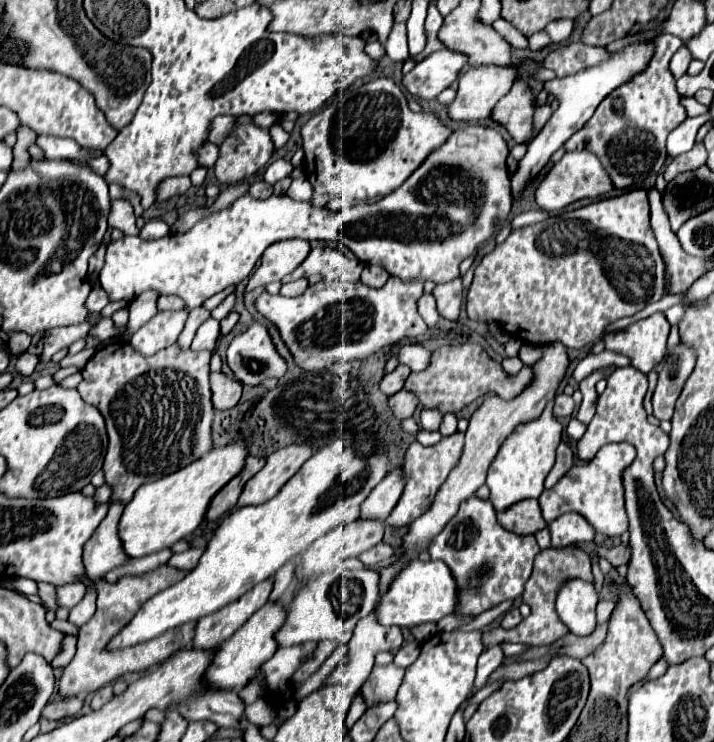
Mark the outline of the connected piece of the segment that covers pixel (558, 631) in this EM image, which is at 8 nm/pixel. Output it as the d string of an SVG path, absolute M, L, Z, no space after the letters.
M566 545L564 549L556 549L556 547L542 549L542 551L536 555L534 569L532 569L532 577L526 581L526 585L524 585L524 593L522 593L522 599L524 599L524 601L532 607L532 613L530 613L530 617L522 619L522 623L513 629L506 630L501 626L498 626L502 629L502 633L506 633L506 631L508 631L508 637L506 637L506 641L500 641L500 643L496 643L496 645L503 642L510 642L528 643L528 645L538 647L538 645L548 645L548 643L554 643L556 639L564 637L564 635L568 633L569 629L562 623L560 617L556 615L556 609L554 609L554 597L556 597L556 589L558 589L560 581L566 581L566 579L572 579L572 577L580 577L580 579L584 579L584 581L592 581L592 571L590 571L590 555L588 555L584 549L580 549L578 545Z

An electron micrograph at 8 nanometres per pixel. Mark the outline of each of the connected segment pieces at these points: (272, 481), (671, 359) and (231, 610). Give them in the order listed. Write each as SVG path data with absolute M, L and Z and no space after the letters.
M288 445L274 451L266 465L244 485L240 493L238 507L258 505L272 499L282 485L302 467L306 459L310 459L312 449L308 445Z
M678 345L672 351L672 355L668 355L664 359L664 363L660 363L660 367L658 367L660 379L658 379L656 391L652 395L654 415L658 419L672 417L674 403L676 403L686 379L694 371L694 361L696 361L696 355L688 347Z
M272 579L250 589L244 597L240 597L240 601L234 601L232 605L226 605L218 613L200 619L194 631L192 649L214 651L222 641L232 637L258 609L262 609L268 603L270 593Z

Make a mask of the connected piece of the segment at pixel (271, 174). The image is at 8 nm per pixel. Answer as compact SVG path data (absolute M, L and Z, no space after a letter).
M278 159L278 161L274 161L274 163L268 165L268 169L264 173L264 181L270 183L270 185L274 185L276 181L288 177L290 173L292 173L292 165L288 161L284 161L284 159Z

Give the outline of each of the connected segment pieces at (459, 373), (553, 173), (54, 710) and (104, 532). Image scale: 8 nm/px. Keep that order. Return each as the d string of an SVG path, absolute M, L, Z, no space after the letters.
M464 343L464 345L444 345L432 353L432 361L428 369L420 373L410 373L404 389L414 393L424 407L438 409L440 413L454 411L458 413L462 407L472 403L474 399L486 393L498 393L500 397L516 397L532 379L532 369L522 367L516 377L508 375L500 363L496 363L480 345Z
M572 151L564 153L564 157L554 163L554 167L548 171L548 175L542 179L542 183L536 189L536 203L544 211L556 211L562 209L582 197L600 197L612 189L612 181L604 167L600 165L598 157L590 151Z
M62 699L62 701L52 701L44 707L42 715L46 719L56 719L56 721L62 721L62 719L70 719L70 717L76 717L84 707L84 699Z
M110 501L108 515L84 545L84 569L90 579L104 577L110 569L126 561L118 539L118 519L122 509L124 505L120 505L120 501Z

